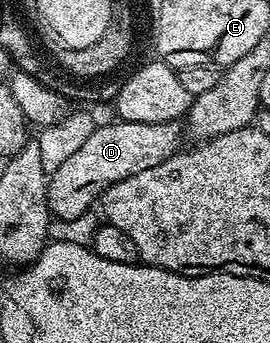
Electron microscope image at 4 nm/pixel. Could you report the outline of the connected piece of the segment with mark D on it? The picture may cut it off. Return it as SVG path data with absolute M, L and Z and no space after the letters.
M141 121L114 122L96 126L85 145L49 175L47 205L55 219L77 218L90 212L108 187L125 181L125 177L133 177L133 173L153 169L153 165L161 165L161 161L169 161L169 157L179 154L179 142L185 139L185 127L179 121L157 125L145 125Z

